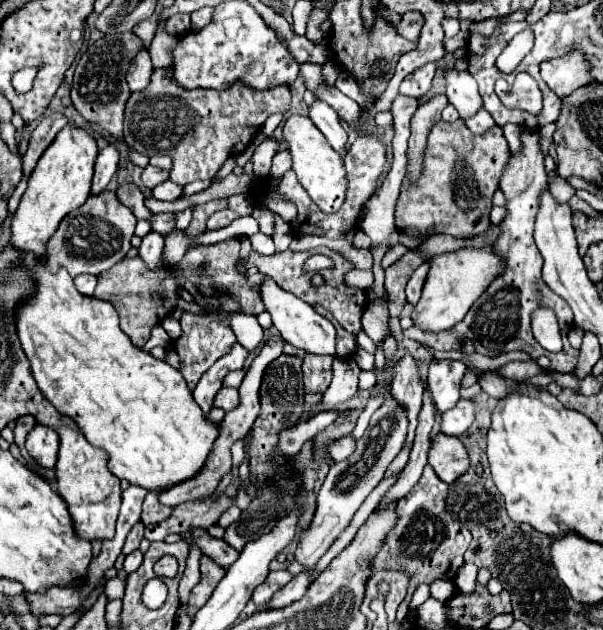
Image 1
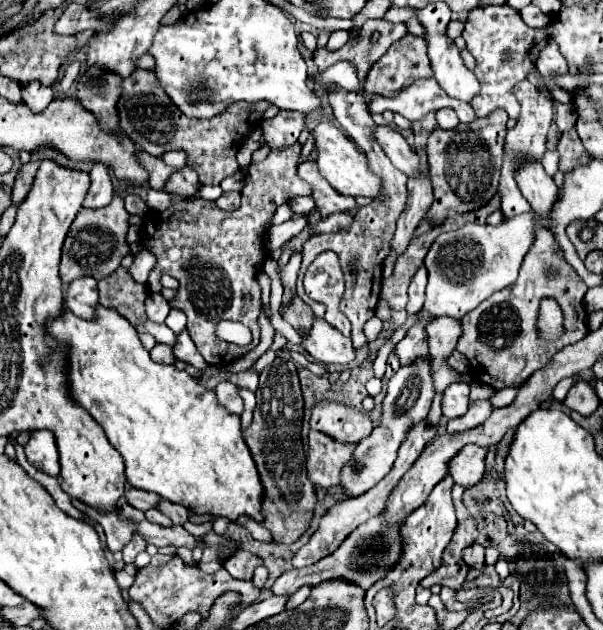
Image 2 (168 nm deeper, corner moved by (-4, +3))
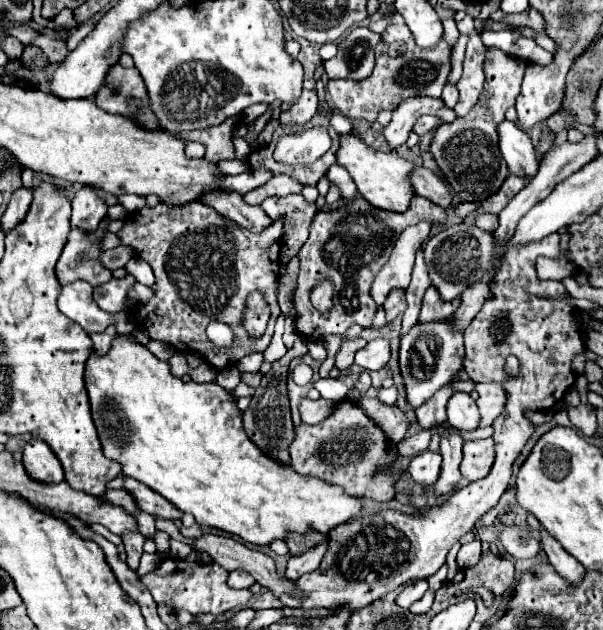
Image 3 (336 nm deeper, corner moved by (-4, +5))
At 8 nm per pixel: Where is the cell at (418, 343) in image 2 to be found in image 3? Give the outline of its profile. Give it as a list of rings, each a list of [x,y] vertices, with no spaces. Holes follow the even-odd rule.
[[[428,288],[426,290],[426,296],[424,296],[424,302],[422,302],[422,312],[420,312],[420,322],[426,322],[426,320],[442,320],[446,316],[450,316],[456,308],[458,308],[458,302],[460,298],[452,300],[452,302],[444,302],[440,300],[436,288]]]

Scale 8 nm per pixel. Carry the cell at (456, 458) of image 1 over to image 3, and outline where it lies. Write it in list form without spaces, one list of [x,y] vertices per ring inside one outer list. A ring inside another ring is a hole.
[[[470,440],[464,442],[464,458],[460,464],[460,472],[466,480],[474,482],[488,474],[494,462],[494,444],[492,440]]]

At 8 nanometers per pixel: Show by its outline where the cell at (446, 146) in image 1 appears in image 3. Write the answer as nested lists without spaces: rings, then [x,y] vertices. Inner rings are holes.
[[[488,48],[484,62],[486,84],[478,104],[472,108],[472,112],[468,112],[468,116],[456,118],[450,124],[440,124],[434,132],[430,152],[438,168],[442,170],[448,186],[462,202],[486,200],[488,196],[498,192],[504,178],[508,176],[508,168],[498,150],[498,126],[504,120],[506,110],[514,106],[514,100],[520,92],[520,82],[526,70],[524,64],[524,60],[508,58],[502,50]]]

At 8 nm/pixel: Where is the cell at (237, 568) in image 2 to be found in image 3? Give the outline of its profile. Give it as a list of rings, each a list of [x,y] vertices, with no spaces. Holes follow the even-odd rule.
[[[234,570],[228,576],[228,586],[232,586],[232,588],[250,588],[254,582],[256,580],[244,570]]]

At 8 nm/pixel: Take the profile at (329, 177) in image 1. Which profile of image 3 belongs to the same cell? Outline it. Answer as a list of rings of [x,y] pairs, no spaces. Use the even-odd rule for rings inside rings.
[[[342,134],[340,136],[340,148],[336,152],[336,162],[348,170],[358,192],[372,206],[382,208],[382,210],[392,210],[392,212],[404,212],[408,208],[410,198],[414,194],[414,190],[408,182],[408,172],[414,166],[412,162],[400,158],[398,154],[378,152],[378,150],[366,146],[364,140],[356,138],[354,134]]]

